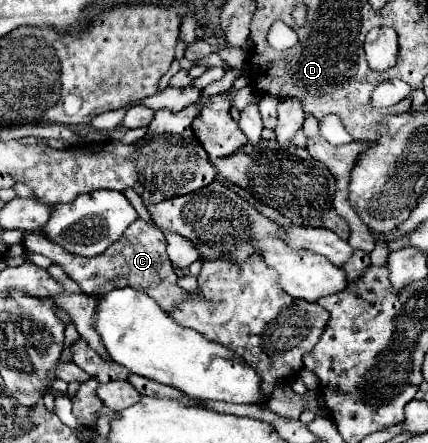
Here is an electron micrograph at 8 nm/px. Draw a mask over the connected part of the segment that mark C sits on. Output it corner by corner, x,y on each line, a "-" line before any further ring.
136,219
124,231
124,237
116,245
112,245
102,255
92,257
92,261
84,261
84,257
74,257
74,255
66,253
60,245
54,245
44,235
42,235
42,241
24,241
24,247
28,251
40,253
40,255
52,259
52,263
60,265
68,273
68,277
72,277
78,283
78,287
86,295
106,295
112,289
132,287
136,291
150,295
166,311
172,311
180,301
190,299
190,293
178,285
178,275
174,273
172,263
166,255
164,233
154,223
146,223
144,219

